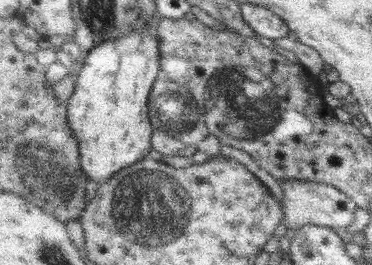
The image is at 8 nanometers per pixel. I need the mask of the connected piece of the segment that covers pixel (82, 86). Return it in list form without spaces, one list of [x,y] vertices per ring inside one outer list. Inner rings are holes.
[[[153,20],[151,25],[145,29],[139,22],[139,28],[132,30],[130,34],[102,42],[100,46],[94,47],[85,56],[83,67],[76,75],[77,84],[68,102],[68,125],[73,136],[79,141],[83,170],[89,179],[99,184],[110,181],[115,173],[125,167],[131,167],[142,161],[152,151],[154,129],[165,130],[165,127],[168,127],[158,114],[157,105],[154,103],[157,97],[152,97],[154,85],[164,71],[161,70],[162,52],[158,33],[153,28]]]

